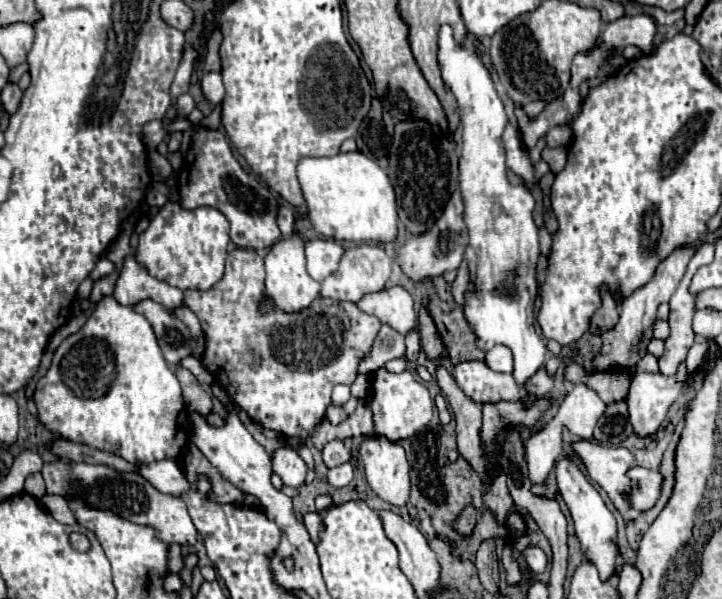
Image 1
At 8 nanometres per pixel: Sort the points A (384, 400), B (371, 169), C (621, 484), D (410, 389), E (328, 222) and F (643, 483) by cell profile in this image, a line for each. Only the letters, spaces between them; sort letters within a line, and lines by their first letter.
A D
B E
C
F

